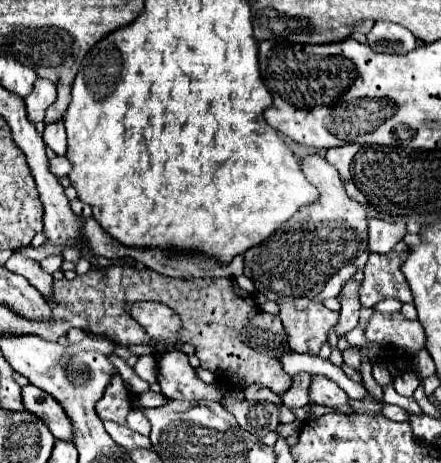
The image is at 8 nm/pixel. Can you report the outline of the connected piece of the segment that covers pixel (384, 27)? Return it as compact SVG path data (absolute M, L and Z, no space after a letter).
M375 22L367 34L367 44L377 52L405 54L419 46L419 40L403 26L395 22Z

